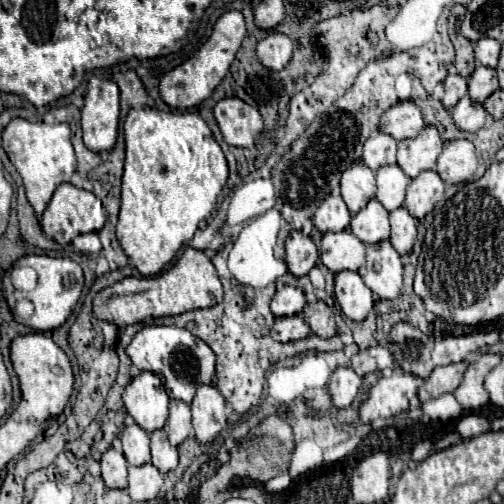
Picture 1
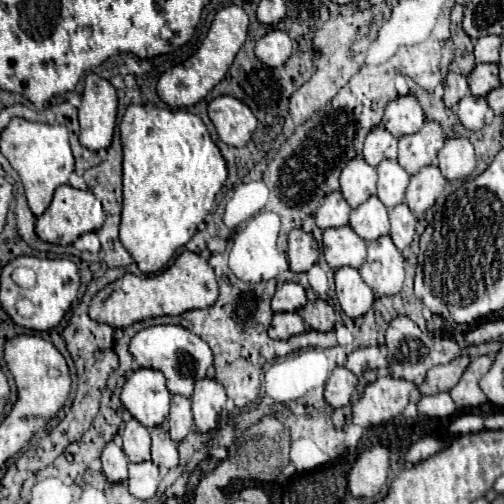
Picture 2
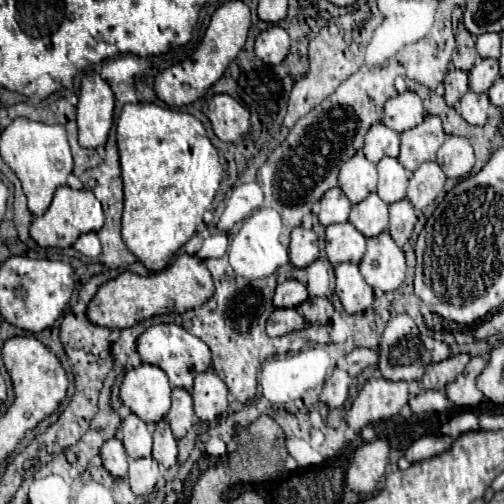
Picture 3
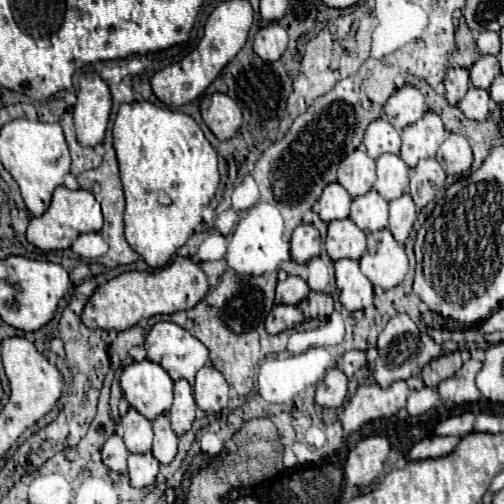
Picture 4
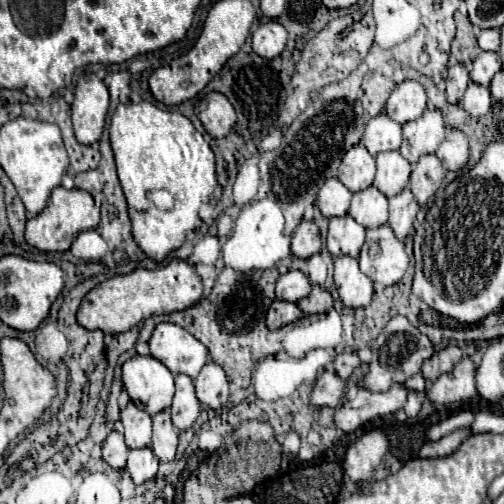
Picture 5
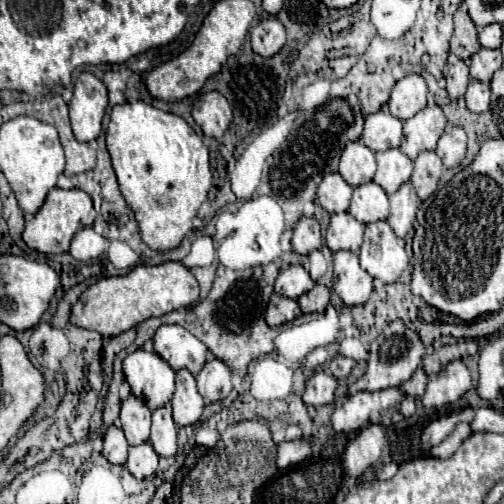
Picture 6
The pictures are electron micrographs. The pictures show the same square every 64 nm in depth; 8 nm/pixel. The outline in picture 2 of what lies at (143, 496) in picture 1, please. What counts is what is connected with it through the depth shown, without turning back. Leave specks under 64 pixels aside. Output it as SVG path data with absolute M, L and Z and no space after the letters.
M152 460L138 462L138 464L136 462L130 462L128 464L128 470L130 470L130 478L128 478L130 494L134 498L140 498L140 500L152 498L156 494L158 482L160 482L158 466Z

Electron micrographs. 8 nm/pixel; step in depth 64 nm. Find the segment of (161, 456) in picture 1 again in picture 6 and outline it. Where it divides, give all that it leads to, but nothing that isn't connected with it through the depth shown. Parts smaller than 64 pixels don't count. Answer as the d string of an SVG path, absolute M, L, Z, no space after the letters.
M170 404L156 408L152 412L152 432L150 432L150 444L158 452L158 456L174 456L176 454L176 422L172 418Z

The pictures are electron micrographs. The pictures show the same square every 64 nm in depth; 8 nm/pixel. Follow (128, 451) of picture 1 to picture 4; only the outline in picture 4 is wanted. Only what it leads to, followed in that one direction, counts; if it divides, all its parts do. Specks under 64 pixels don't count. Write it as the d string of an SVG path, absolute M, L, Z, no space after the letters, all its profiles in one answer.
M130 408L122 420L124 428L124 444L130 452L150 452L152 448L152 422L144 418L140 412Z

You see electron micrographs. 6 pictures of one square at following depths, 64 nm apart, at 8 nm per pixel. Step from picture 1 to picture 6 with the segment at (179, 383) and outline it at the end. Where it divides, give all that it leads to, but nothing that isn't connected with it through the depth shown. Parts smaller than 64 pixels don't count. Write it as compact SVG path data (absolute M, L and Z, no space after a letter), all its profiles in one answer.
M160 326L154 334L154 350L174 368L188 368L198 374L206 362L208 348L182 326Z

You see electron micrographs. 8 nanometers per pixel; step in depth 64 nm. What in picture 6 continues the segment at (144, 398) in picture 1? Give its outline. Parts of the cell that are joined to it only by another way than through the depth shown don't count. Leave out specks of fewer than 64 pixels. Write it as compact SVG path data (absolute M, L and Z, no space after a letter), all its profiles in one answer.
M138 348L124 358L124 376L132 394L144 400L152 410L168 404L174 394L174 370L156 352Z

